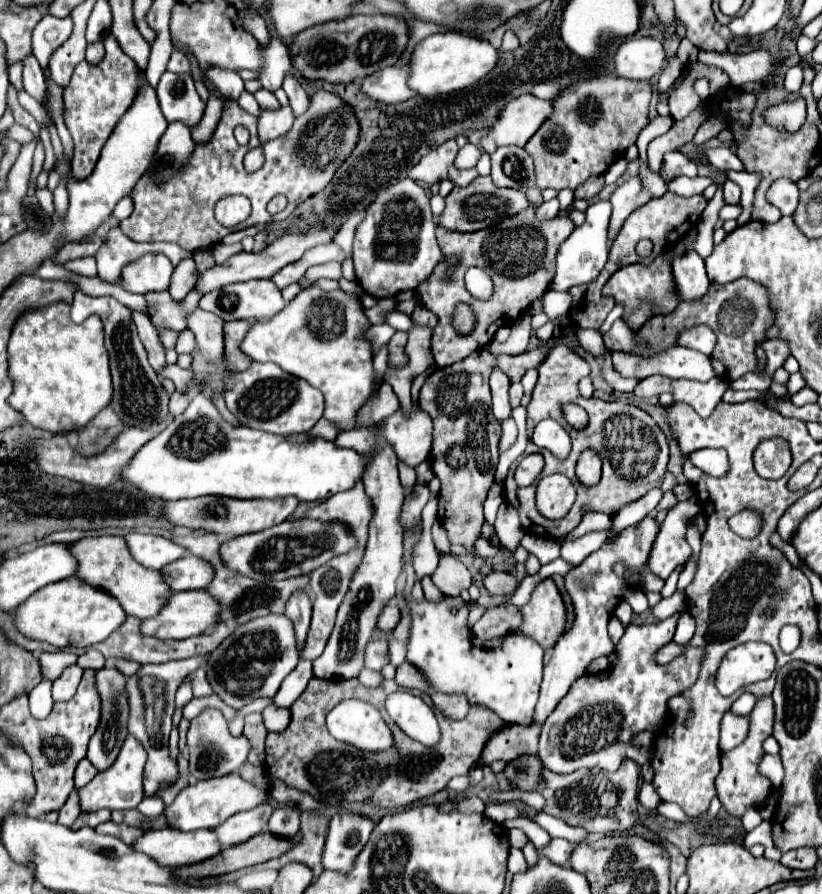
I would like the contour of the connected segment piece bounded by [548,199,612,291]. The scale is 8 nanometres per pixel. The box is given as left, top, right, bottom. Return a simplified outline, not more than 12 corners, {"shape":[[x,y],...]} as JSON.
{"shape":[[610,201],[586,221],[558,249],[552,291],[598,277],[608,259]]}

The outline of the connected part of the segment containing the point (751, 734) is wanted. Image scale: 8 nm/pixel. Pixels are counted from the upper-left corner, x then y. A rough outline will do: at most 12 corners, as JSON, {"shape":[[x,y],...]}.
{"shape":[[758,699],[738,747],[722,753],[714,783],[734,817],[762,805],[772,789],[758,773],[774,703]]}

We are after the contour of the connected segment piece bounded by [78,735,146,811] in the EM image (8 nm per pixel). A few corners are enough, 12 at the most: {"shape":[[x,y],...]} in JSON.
{"shape":[[128,735],[118,759],[82,787],[82,811],[134,809],[146,749]]}

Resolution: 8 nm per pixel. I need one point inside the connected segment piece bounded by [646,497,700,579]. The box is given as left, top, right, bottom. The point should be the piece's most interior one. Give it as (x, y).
(670, 549)

